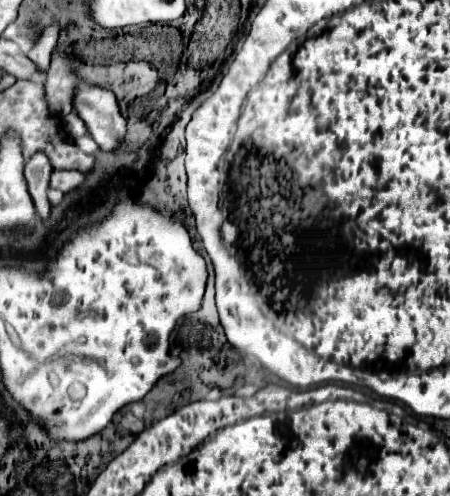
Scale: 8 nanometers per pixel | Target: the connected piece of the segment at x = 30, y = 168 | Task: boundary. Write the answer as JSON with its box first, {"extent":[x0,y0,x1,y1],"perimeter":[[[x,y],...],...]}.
{"extent":[24,152,52,220],"perimeter":[[[44,152],[32,154],[32,158],[24,166],[24,178],[28,182],[28,192],[36,204],[36,212],[44,220],[50,216],[50,202],[46,196],[50,174],[52,174],[52,164]]]}

